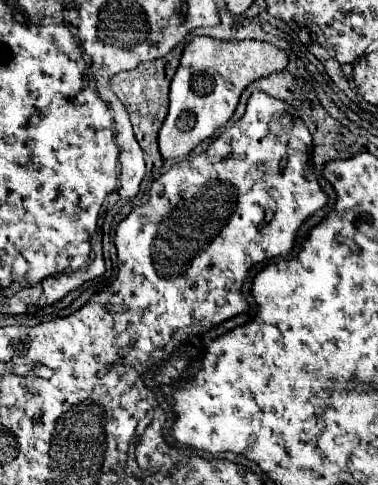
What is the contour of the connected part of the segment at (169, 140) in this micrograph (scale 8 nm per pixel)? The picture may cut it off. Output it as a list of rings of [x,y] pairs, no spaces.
[[[194,37],[184,47],[180,67],[170,83],[170,111],[158,135],[162,157],[188,155],[234,115],[242,91],[252,81],[282,71],[286,65],[288,53],[266,41],[246,39],[226,43],[212,37]]]

